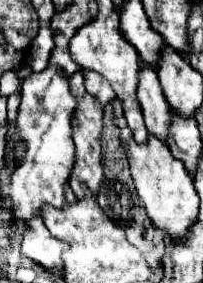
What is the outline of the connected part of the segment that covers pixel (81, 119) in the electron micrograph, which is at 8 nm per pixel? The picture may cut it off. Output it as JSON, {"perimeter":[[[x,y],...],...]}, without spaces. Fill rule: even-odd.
{"perimeter":[[[77,72],[69,78],[69,84],[71,84],[71,92],[83,100],[79,102],[77,110],[75,110],[75,118],[73,118],[73,142],[75,142],[75,168],[71,172],[71,188],[75,192],[75,196],[79,198],[79,184],[85,184],[91,192],[99,192],[101,184],[103,184],[103,164],[101,164],[101,128],[103,128],[103,104],[99,104],[93,96],[87,94],[85,90],[85,80],[83,80],[83,74]]]}

